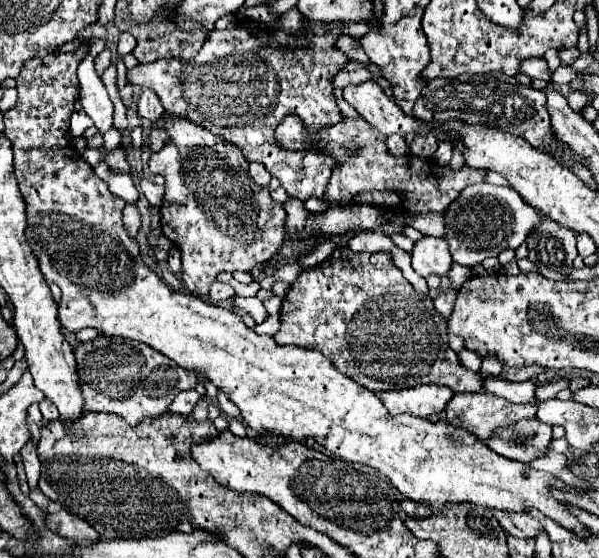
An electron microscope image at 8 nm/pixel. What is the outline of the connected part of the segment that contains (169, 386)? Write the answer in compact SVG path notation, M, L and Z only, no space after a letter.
M98 336L78 344L74 356L84 396L84 412L114 412L132 426L166 414L178 392L192 390L198 384L194 370L172 366L172 362L158 350L120 336Z

